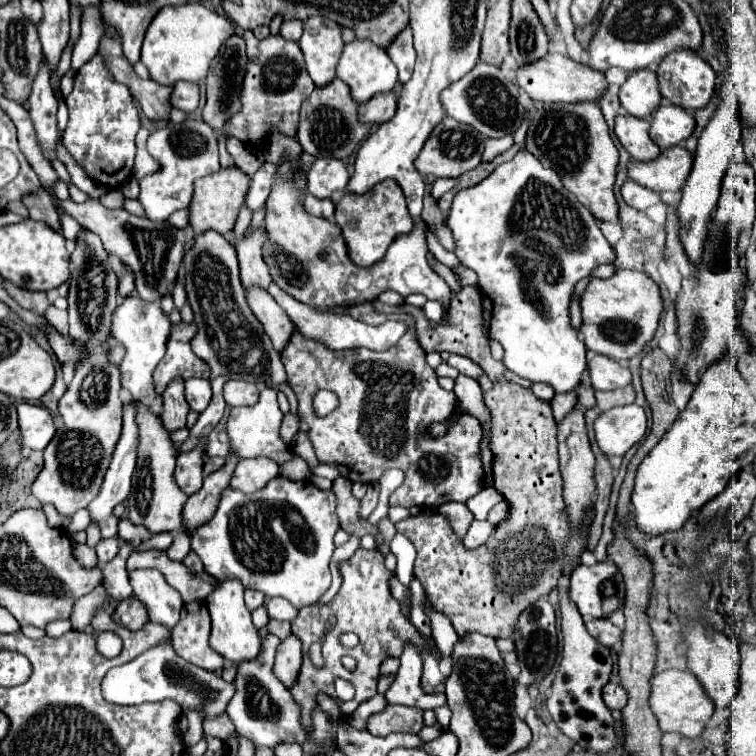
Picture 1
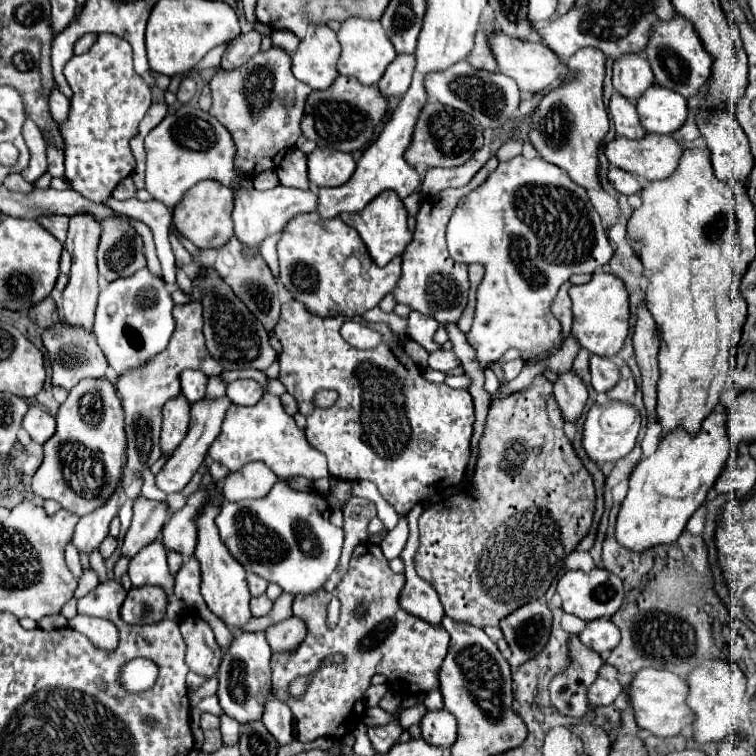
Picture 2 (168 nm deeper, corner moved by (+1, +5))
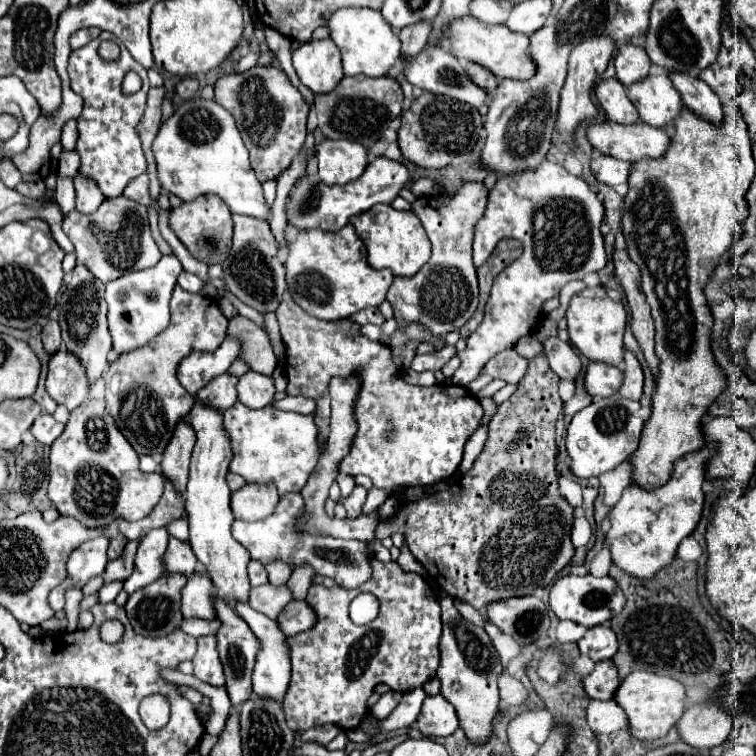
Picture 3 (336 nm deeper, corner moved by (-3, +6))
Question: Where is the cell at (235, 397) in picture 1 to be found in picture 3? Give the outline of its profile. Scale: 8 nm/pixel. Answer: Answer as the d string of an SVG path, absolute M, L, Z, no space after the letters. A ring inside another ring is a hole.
M249 370L247 374L243 374L239 378L237 392L239 392L239 400L245 406L249 406L249 408L263 408L263 406L273 402L275 386L273 386L273 380L269 376Z

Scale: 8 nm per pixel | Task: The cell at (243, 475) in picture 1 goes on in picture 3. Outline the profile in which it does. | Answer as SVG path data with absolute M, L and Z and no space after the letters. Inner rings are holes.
M245 484L231 494L231 510L239 520L261 520L267 518L279 502L277 490L273 486Z

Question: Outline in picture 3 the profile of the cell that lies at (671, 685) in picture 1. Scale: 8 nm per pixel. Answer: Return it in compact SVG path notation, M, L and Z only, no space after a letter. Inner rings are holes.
M635 670L621 682L621 688L615 692L615 702L627 712L631 734L635 738L657 740L663 738L685 712L685 686L669 676Z

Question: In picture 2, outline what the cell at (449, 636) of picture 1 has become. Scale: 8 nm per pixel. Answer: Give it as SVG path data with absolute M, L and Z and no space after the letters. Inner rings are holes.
M417 503L409 513L407 513L407 521L409 521L409 539L407 539L407 545L405 549L401 551L401 561L405 563L405 577L407 577L407 583L401 591L401 607L429 623L441 623L443 619L443 605L439 603L439 597L435 593L435 589L425 581L421 579L417 573L415 573L415 567L413 567L413 555L419 547L419 529L417 529L417 519L419 515L423 513L423 507Z

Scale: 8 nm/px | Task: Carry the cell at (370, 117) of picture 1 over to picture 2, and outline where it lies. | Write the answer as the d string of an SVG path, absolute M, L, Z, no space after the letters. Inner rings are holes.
M397 55L393 63L387 67L385 75L377 83L381 93L389 99L393 95L405 95L411 83L411 75L415 69L415 55Z

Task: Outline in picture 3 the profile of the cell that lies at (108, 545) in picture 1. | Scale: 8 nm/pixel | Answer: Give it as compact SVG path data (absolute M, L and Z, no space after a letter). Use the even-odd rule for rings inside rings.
M119 534L119 536L115 536L115 538L111 538L111 544L109 544L109 558L113 560L113 558L119 558L121 556L121 552L123 552L123 548L125 548L125 544L127 544L127 538L123 536L123 534Z

